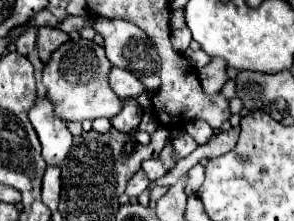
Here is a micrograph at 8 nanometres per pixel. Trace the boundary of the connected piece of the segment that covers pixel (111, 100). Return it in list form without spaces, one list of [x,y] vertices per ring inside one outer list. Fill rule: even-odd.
[[[73,36],[65,44],[61,44],[51,60],[43,68],[41,82],[47,88],[47,98],[55,106],[55,114],[65,122],[81,122],[95,118],[113,118],[121,110],[121,98],[109,88],[107,74],[111,62],[107,60],[101,46],[91,40],[83,40],[81,36]]]

